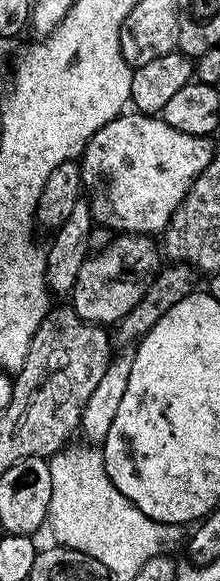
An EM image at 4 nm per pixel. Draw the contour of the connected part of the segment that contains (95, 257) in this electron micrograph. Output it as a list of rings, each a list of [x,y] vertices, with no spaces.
[[[141,233],[115,235],[107,247],[92,252],[81,263],[77,283],[69,294],[70,308],[82,321],[92,321],[95,325],[114,326],[122,317],[129,315],[145,295],[152,277],[161,268],[161,249],[150,236]]]

